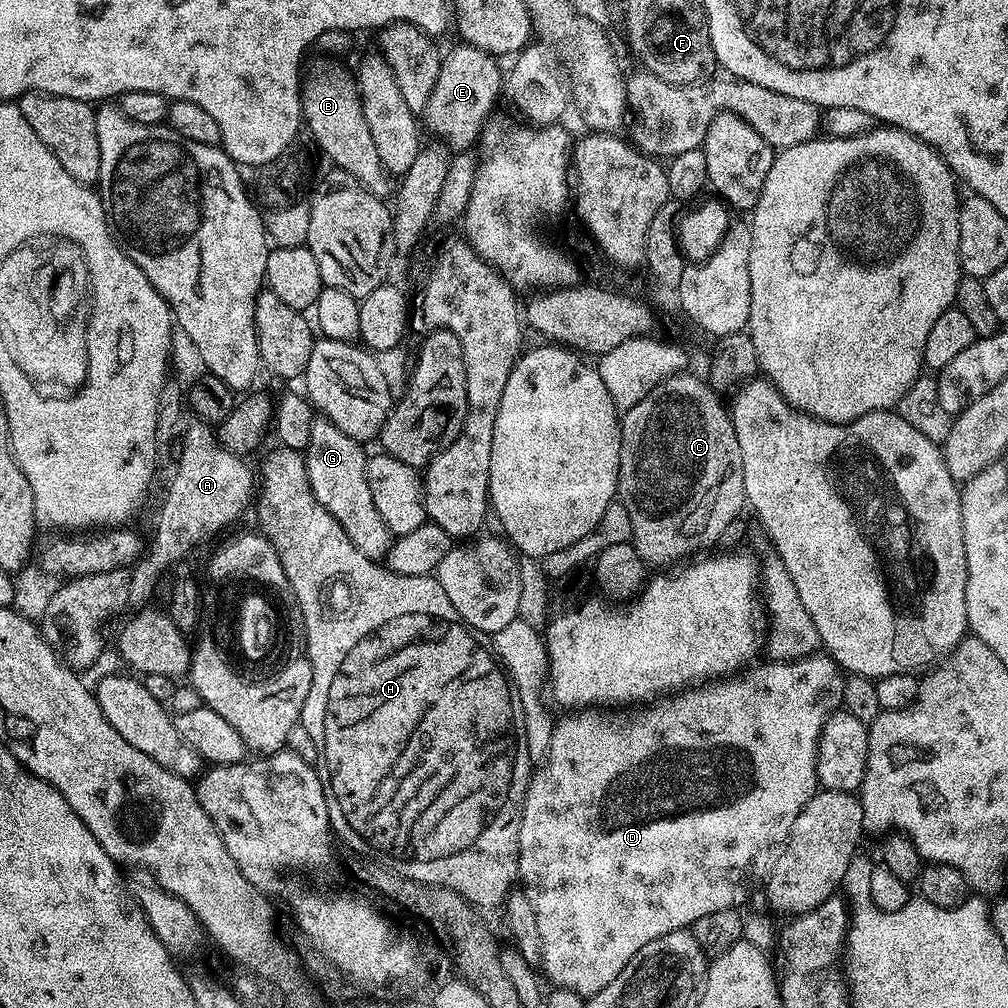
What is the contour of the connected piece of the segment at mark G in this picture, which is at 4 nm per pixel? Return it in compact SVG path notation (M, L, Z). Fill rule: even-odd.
M316 418L310 428L310 442L306 449L306 463L310 486L318 502L322 502L330 514L346 530L346 538L354 542L354 546L366 558L380 562L387 557L392 548L392 531L382 522L382 514L378 514L378 506L374 506L374 498L370 494L370 482L366 482L366 451L361 441L350 438L338 430L327 418Z

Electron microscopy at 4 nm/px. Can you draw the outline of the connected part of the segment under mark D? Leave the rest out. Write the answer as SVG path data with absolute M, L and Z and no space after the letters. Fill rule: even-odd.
M813 654L804 656L801 660L767 663L760 664L757 668L751 668L752 666L745 667L743 671L733 675L731 678L720 678L715 682L704 682L699 686L692 686L687 690L677 691L667 698L660 698L655 702L645 703L648 704L645 708L636 708L633 712L603 712L606 711L603 707L588 706L583 710L569 711L572 712L569 716L559 717L555 721L548 754L543 763L533 771L528 781L528 793L524 795L524 813L520 819L520 870L518 873L519 879L522 881L522 890L530 898L530 906L534 906L534 914L538 914L538 934L542 938L542 950L540 951L542 972L544 968L545 974L553 980L551 983L555 987L576 992L585 998L598 994L610 982L614 982L614 978L618 978L618 974L622 974L622 966L626 966L626 962L630 962L630 958L634 958L634 954L638 954L638 950L642 950L642 946L654 942L654 938L662 938L671 932L687 929L694 922L698 922L698 918L706 918L706 914L714 914L718 910L726 910L727 908L739 909L741 907L740 904L747 902L752 888L757 887L756 889L759 889L765 883L768 873L772 870L772 864L779 856L781 848L788 841L788 835L798 818L798 814L806 806L806 802L810 802L810 798L816 795L818 791L816 742L820 739L820 731L829 716L844 703L842 690L844 689L845 678L845 673L840 665L827 654Z

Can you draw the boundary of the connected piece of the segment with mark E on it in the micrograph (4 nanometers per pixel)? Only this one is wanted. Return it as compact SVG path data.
M463 42L457 45L443 53L438 80L422 113L423 127L441 136L456 154L467 153L477 143L480 129L493 111L496 95L502 92L502 72L500 76L497 57Z

